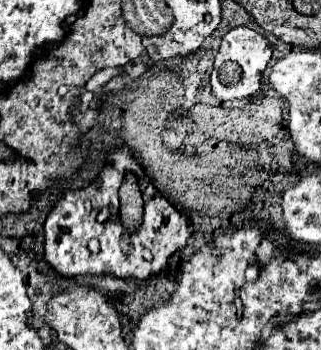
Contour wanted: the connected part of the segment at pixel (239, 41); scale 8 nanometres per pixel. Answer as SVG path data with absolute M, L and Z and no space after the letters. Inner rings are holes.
M235 27L235 29L231 29L231 31L223 37L221 49L219 49L217 57L215 57L215 69L213 69L213 73L211 73L213 95L215 95L219 101L231 101L231 99L243 99L243 97L247 97L247 95L257 93L257 89L261 87L261 77L263 77L263 71L265 71L269 59L271 59L271 45L269 45L269 41L267 41L263 35L255 33L255 31L249 29L249 27ZM229 61L241 67L241 77L239 77L239 81L235 81L235 83L225 83L225 81L223 81L223 75L221 75L223 65L229 63Z

